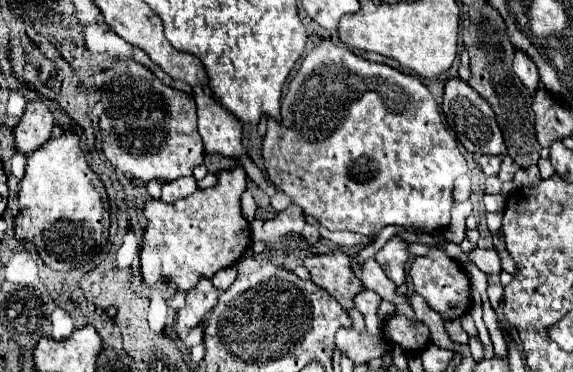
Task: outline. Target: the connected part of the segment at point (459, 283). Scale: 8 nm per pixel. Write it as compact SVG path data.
M431 250L427 256L415 258L409 274L413 280L415 292L419 296L423 296L429 302L429 306L443 316L443 320L453 320L453 318L459 318L469 312L469 308L471 308L469 288L471 286L469 286L467 272L463 272L455 264L455 260L451 260L443 250Z

